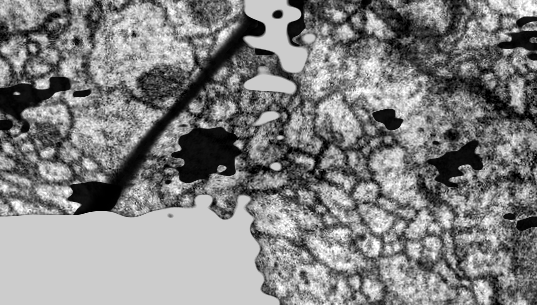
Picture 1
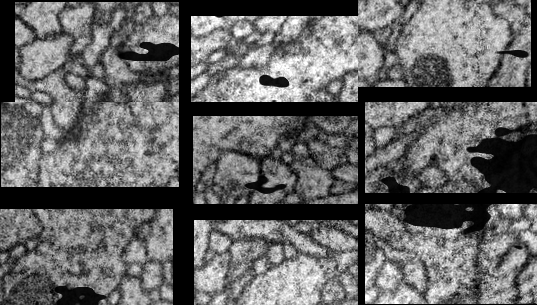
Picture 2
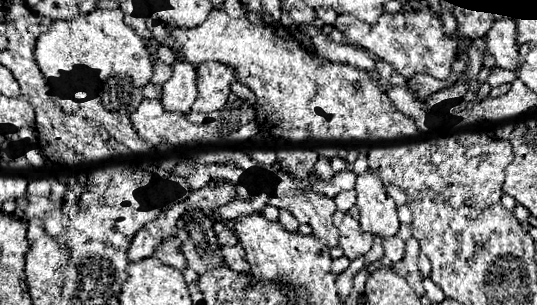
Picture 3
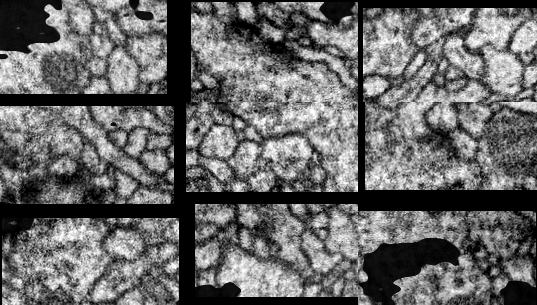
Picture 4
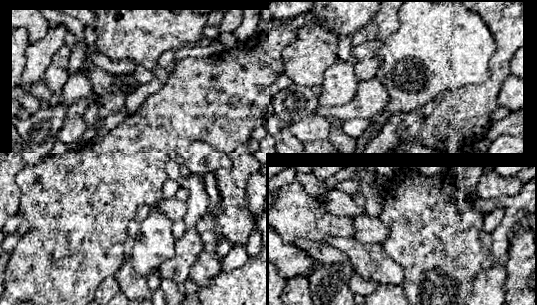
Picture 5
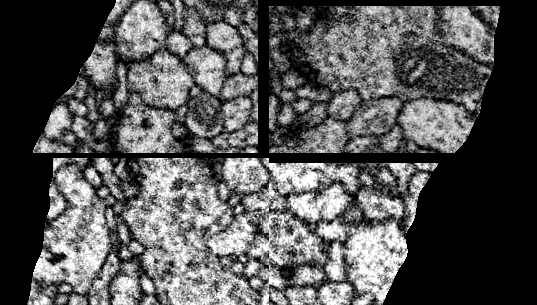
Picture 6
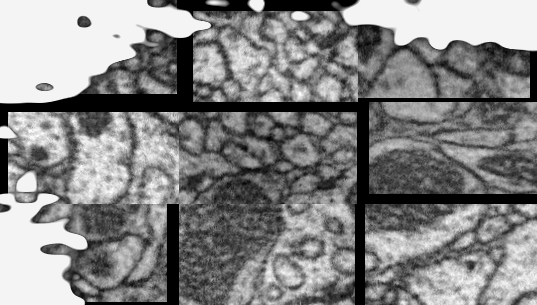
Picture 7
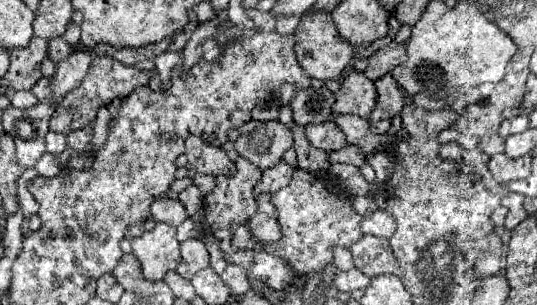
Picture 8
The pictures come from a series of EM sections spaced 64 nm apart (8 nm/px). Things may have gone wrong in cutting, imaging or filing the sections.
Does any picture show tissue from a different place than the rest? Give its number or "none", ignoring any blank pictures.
7

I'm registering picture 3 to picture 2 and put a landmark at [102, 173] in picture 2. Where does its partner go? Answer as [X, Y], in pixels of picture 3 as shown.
[449, 158]

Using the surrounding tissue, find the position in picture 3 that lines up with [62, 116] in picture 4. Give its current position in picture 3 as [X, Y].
[104, 124]

